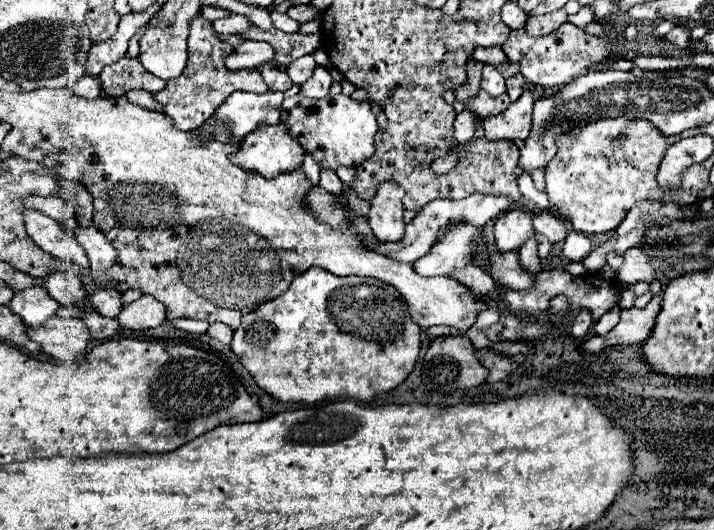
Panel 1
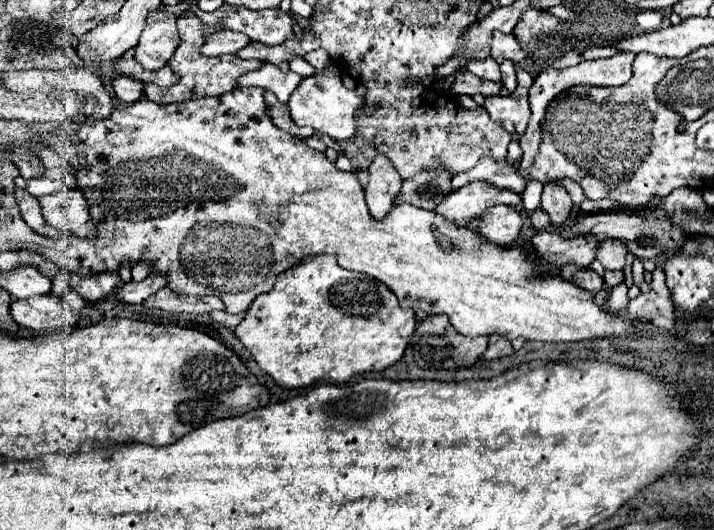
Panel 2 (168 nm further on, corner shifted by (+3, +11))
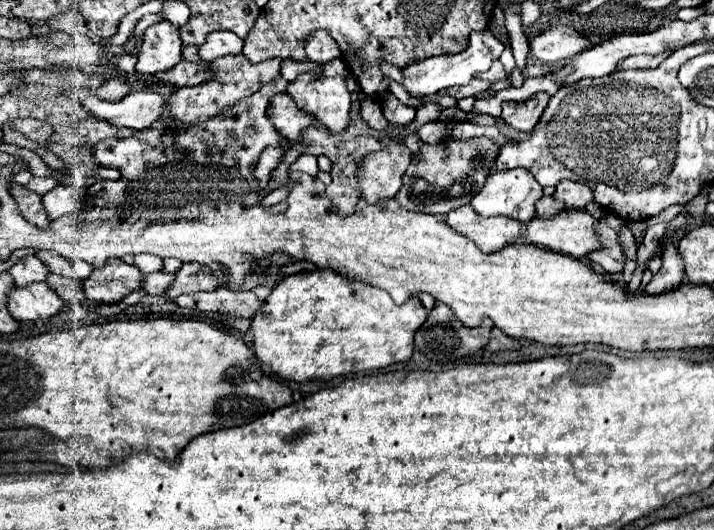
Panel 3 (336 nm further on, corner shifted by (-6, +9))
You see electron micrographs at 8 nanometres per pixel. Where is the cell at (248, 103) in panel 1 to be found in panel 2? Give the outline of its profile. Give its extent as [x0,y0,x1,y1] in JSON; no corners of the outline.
[237,65,301,103]

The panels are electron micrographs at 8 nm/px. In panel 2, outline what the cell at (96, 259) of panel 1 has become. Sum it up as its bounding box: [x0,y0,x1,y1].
[39,189,97,237]

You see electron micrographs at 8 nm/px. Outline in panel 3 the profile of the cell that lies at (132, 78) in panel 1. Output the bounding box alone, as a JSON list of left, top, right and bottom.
[154,59,212,87]

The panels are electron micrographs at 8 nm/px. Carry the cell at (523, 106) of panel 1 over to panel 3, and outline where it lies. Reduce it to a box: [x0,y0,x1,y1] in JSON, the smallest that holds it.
[502,93,550,131]

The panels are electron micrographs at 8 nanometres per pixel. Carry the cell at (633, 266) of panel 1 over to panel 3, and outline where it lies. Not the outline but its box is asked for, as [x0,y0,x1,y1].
[586,217,624,273]

